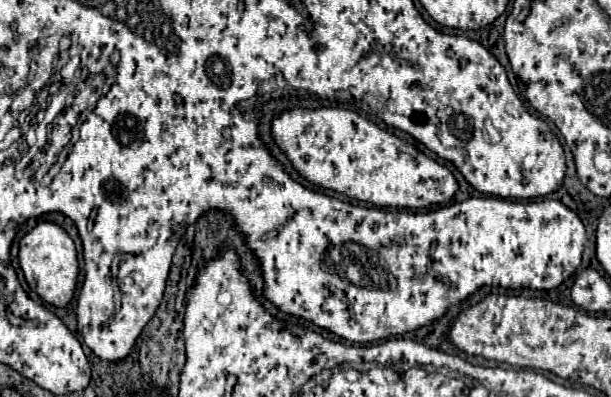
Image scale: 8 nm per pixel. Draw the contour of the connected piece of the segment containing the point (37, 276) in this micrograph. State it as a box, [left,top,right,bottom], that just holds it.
[18,221,78,307]

